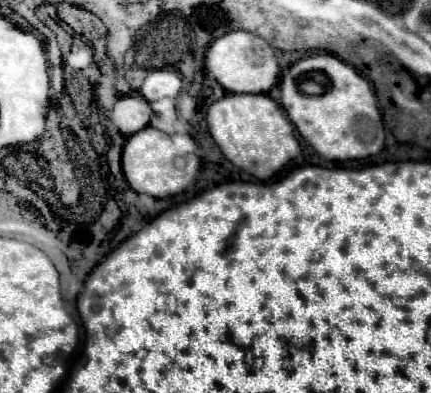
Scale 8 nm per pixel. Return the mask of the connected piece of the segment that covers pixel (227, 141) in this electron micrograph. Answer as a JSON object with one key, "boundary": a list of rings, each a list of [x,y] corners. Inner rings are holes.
{"boundary":[[[225,94],[209,106],[207,126],[223,156],[259,180],[271,178],[301,152],[293,124],[285,118],[281,106],[267,94]]]}

